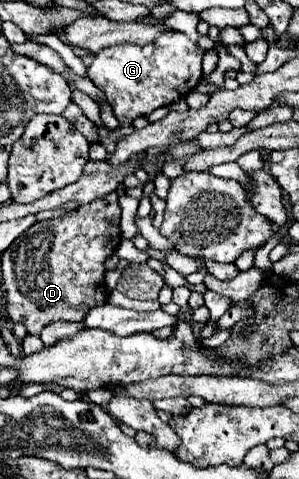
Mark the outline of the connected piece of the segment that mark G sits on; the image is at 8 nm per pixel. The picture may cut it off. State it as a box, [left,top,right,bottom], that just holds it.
[87,31,203,125]

